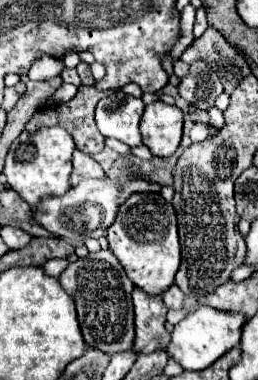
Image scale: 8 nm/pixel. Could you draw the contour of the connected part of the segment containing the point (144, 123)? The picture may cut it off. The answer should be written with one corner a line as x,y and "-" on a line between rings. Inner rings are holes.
162,101
146,105
140,121
142,143
156,157
170,157
182,139
182,117
176,105
166,105

